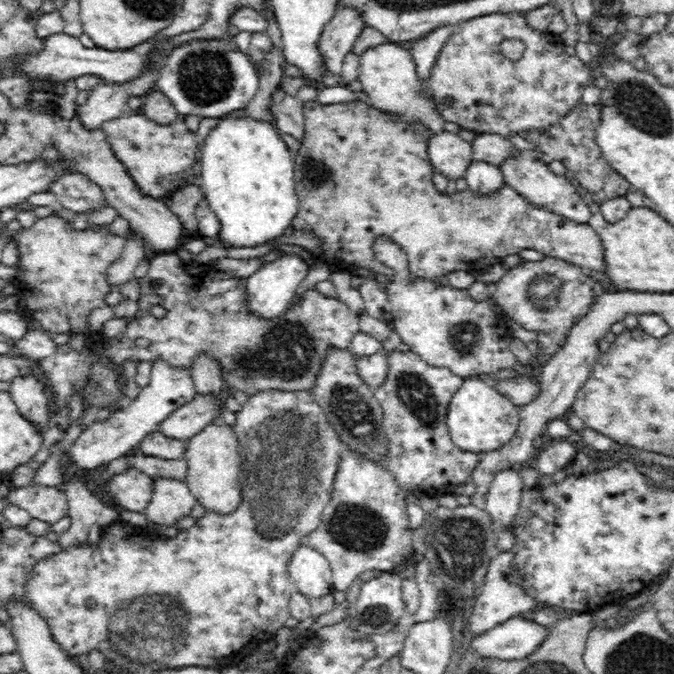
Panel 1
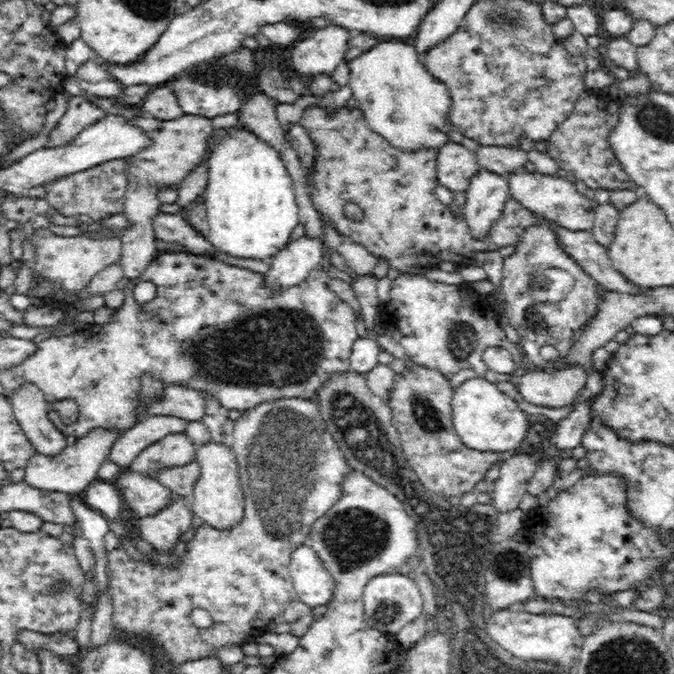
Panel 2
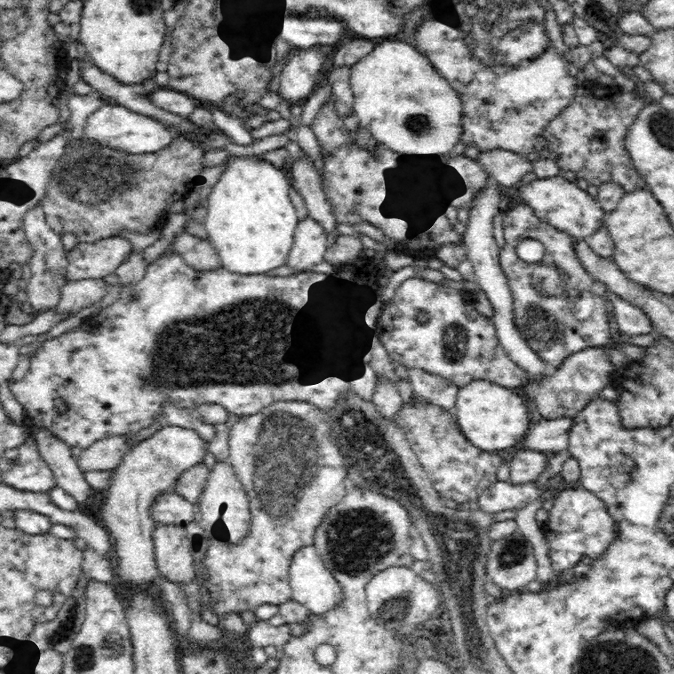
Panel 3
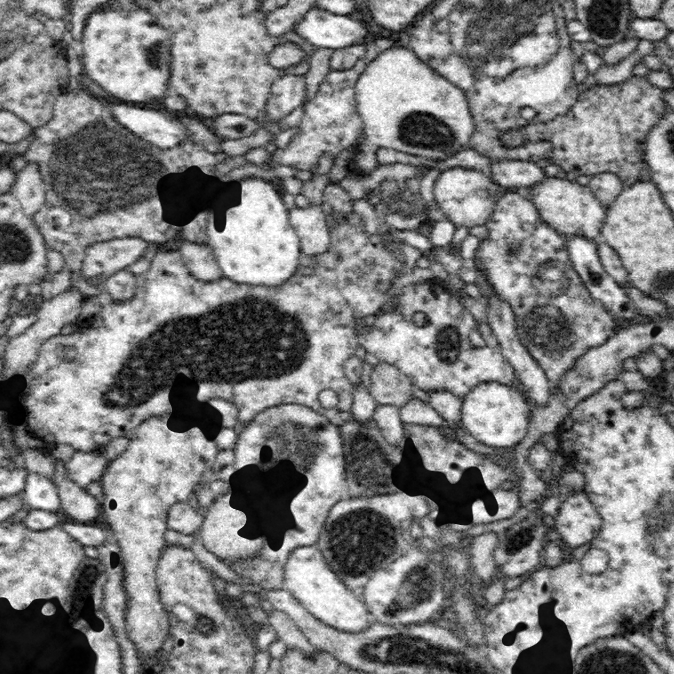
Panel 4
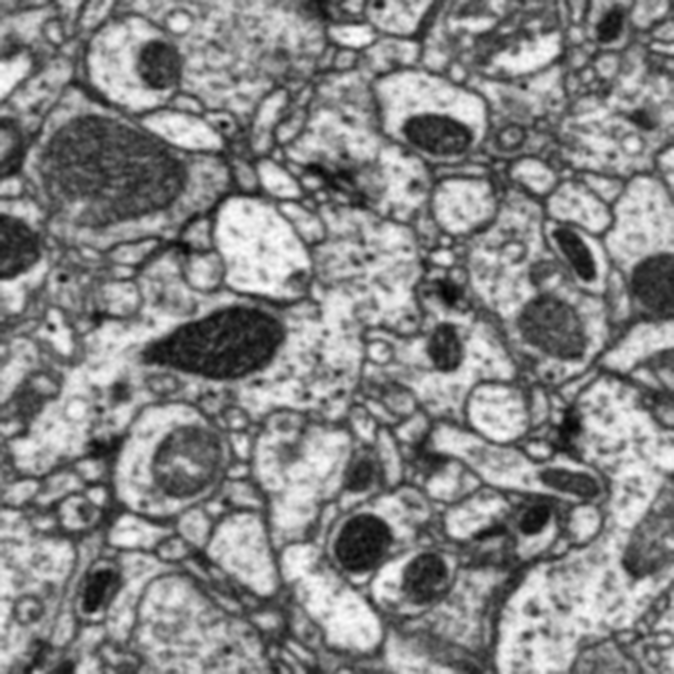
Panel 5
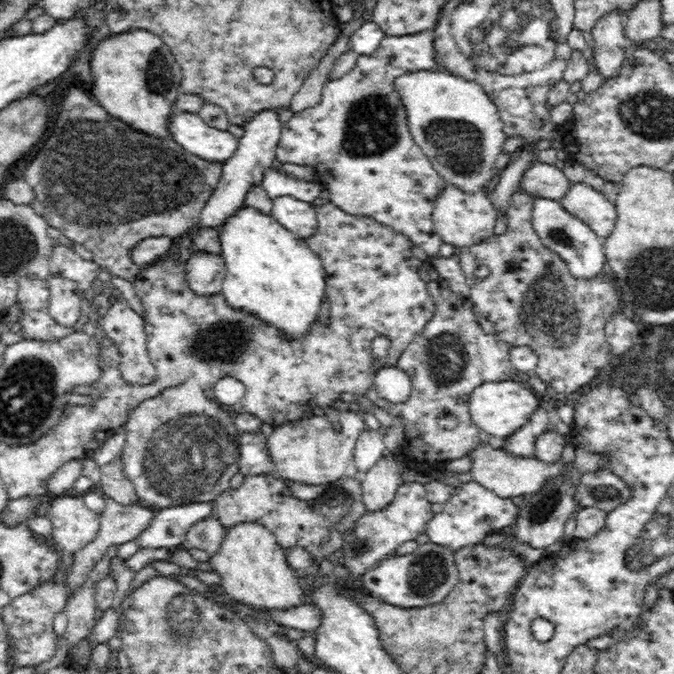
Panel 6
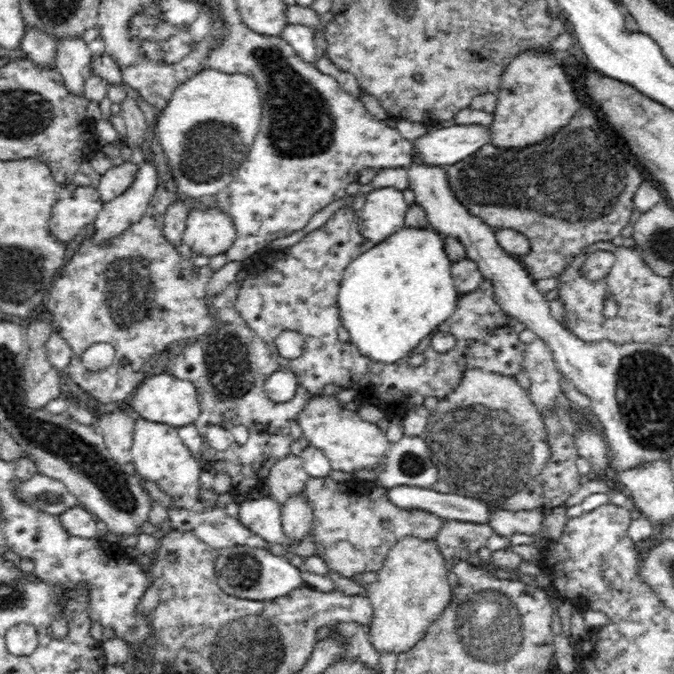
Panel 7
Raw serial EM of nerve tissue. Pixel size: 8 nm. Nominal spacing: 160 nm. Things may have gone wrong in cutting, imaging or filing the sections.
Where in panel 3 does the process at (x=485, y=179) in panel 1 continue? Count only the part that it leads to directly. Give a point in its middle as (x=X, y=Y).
(x=482, y=250)

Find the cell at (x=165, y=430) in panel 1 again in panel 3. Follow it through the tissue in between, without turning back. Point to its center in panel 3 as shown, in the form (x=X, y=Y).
(x=105, y=455)

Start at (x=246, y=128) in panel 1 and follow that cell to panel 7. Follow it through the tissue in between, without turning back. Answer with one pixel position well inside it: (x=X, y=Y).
(x=390, y=297)

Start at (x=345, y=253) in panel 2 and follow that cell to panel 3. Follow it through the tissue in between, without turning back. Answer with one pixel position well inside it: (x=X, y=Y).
(x=303, y=174)

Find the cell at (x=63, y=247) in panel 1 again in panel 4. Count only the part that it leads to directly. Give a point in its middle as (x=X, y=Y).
(x=103, y=260)

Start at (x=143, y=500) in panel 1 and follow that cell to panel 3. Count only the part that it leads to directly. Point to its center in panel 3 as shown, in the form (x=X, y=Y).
(x=171, y=509)

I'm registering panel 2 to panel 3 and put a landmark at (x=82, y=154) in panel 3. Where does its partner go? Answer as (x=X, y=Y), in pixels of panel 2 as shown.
(x=82, y=154)

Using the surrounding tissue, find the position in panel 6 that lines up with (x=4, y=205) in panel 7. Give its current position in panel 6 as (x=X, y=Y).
(x=669, y=205)

